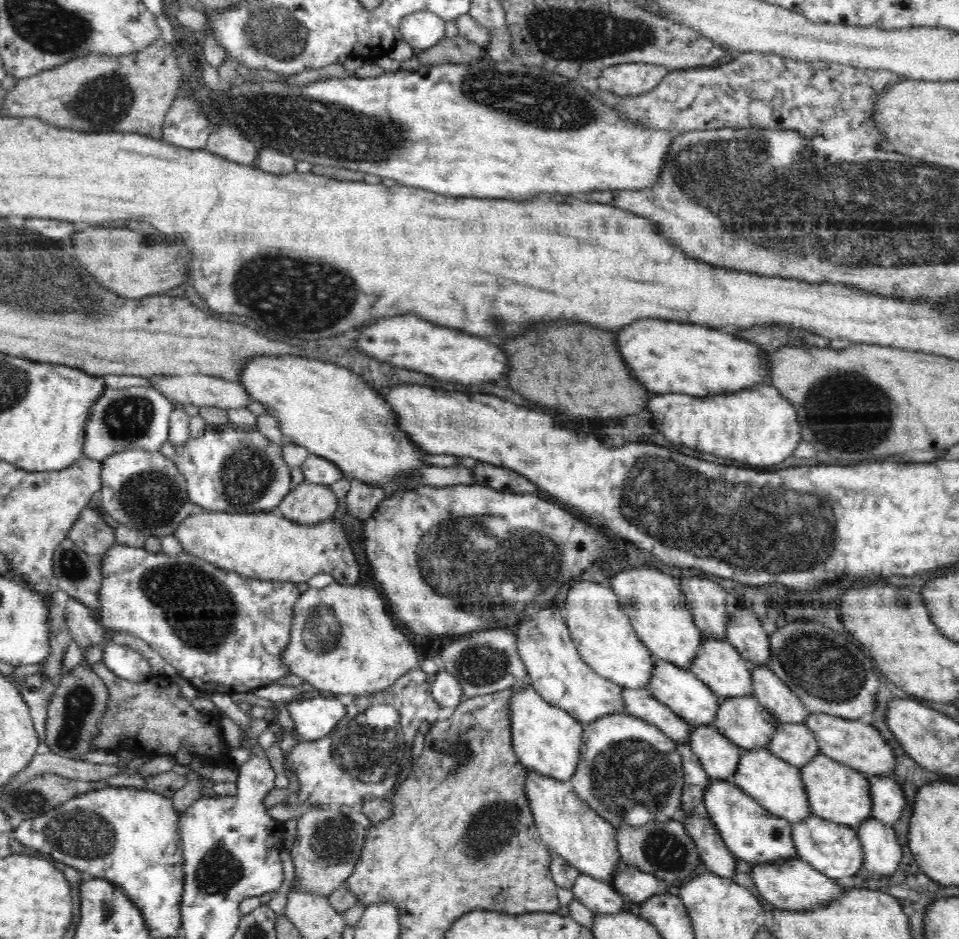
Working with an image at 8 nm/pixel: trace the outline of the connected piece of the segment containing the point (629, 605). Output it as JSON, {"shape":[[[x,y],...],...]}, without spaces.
{"shape":[[[640,565],[628,566],[626,570],[614,573],[609,582],[638,638],[653,656],[689,670],[690,661],[697,655],[701,637],[688,610],[681,579],[655,567]]]}

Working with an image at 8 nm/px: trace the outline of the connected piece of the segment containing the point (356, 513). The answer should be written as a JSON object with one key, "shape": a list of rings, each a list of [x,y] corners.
{"shape":[[[351,479],[351,481],[345,501],[347,510],[350,510],[352,516],[365,520],[378,508],[388,493],[384,488],[376,485],[362,483],[356,479]]]}

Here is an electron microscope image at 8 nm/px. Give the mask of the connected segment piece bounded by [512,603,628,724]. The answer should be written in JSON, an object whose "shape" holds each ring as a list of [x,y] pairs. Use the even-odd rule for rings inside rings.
{"shape":[[[554,603],[552,606],[543,608],[530,615],[530,618],[522,618],[522,622],[518,623],[512,631],[517,636],[518,654],[524,661],[532,687],[538,691],[538,694],[546,702],[564,709],[584,724],[590,724],[602,715],[628,713],[621,695],[623,687],[600,676],[579,655],[567,627],[567,612],[565,610],[558,608]]]}

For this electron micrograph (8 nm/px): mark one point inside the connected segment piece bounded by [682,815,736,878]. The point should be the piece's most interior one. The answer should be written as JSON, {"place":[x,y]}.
{"place":[716,858]}

